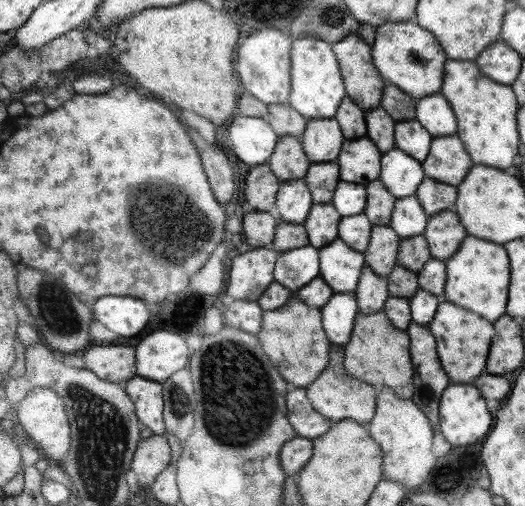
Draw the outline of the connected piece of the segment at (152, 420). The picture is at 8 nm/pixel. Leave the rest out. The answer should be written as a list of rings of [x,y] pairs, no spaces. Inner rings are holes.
[[[137,375],[126,381],[124,386],[127,394],[135,401],[136,411],[143,426],[155,435],[168,432],[164,418],[165,390],[162,383]]]

